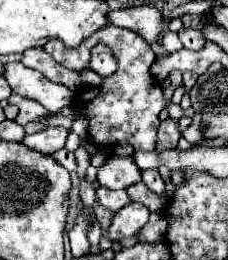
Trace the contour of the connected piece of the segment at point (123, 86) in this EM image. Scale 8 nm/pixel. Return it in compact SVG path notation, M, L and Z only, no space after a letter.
M105 25L105 27L101 27L101 31L93 33L91 39L85 39L85 43L81 43L81 47L73 49L73 47L61 45L61 41L49 41L43 45L43 49L49 55L53 55L53 59L57 63L65 65L67 69L79 71L89 63L89 51L95 43L99 43L99 37L105 37L107 45L111 45L111 49L115 51L119 69L109 79L103 79L101 87L85 89L81 93L81 97L79 97L81 101L77 101L79 105L75 105L75 109L89 121L89 137L97 145L113 147L119 141L127 141L135 149L153 151L155 143L157 143L159 111L165 107L165 99L163 99L161 87L149 73L149 63L155 61L155 53L149 47L149 43L145 43L145 39L141 39L137 33L133 33L129 29Z

